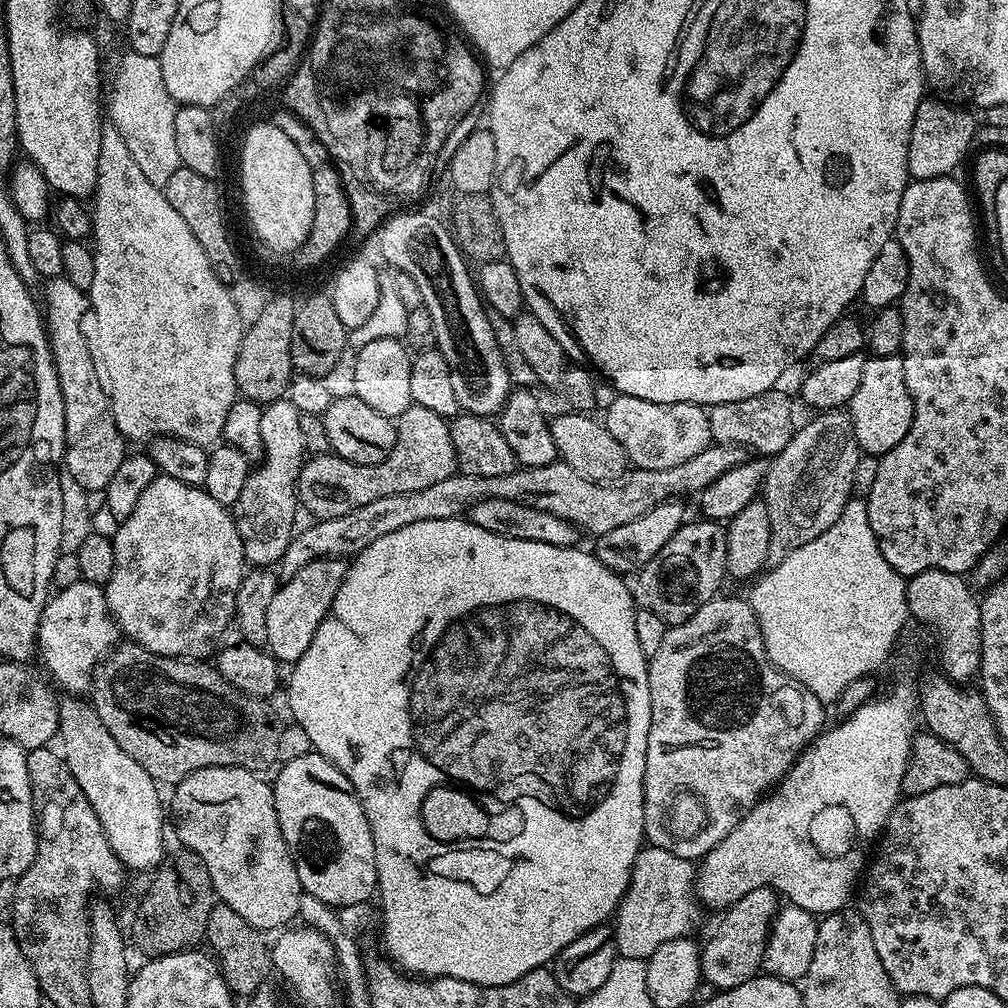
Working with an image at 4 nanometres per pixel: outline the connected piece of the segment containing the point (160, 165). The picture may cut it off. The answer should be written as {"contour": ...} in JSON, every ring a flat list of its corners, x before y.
{"contour":[[129,51,122,57,112,80,112,93,106,96,106,116,122,134,134,162,142,169,142,174,150,182,163,186,170,182,170,174,182,165,178,158,178,145,174,143,174,114,177,103,162,82,162,70,155,56,138,55]]}

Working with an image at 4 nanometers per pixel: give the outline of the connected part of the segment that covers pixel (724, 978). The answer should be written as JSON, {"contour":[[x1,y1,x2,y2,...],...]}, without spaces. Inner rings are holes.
{"contour":[[758,886,738,898,738,902,728,905,708,945,705,943,700,949,700,975,704,982,712,983,717,990,723,990,742,986,742,982,758,975,764,963,772,920,778,911,776,895,777,889]]}

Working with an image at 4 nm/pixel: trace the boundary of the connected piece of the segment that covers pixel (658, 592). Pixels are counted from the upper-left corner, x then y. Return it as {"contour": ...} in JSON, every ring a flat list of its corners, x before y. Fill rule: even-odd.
{"contour":[[707,518,699,519,693,524,692,521,685,522,674,534,674,538,670,538,670,542,666,542,666,546,662,546,662,550,658,550,658,554,654,554,654,558,650,558,650,562,646,562,646,566,635,573,634,583,631,585,632,599,637,605,658,614,658,618,662,618,669,626,686,622,686,618,690,618,698,609,706,606,706,602,716,599,721,591,720,583,726,580,728,563,725,525]]}

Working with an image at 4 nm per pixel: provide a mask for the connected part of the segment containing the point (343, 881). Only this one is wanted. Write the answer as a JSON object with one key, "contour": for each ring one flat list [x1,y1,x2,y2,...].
{"contour":[[315,750,302,758,283,761,279,768,276,780,271,781,274,810,278,810,278,826,282,826,282,838,286,838,288,849,292,851,301,889,332,908,352,908,371,896,373,899,378,888,374,838,370,834,370,822,362,810,362,802,356,797,354,786,346,774]]}

